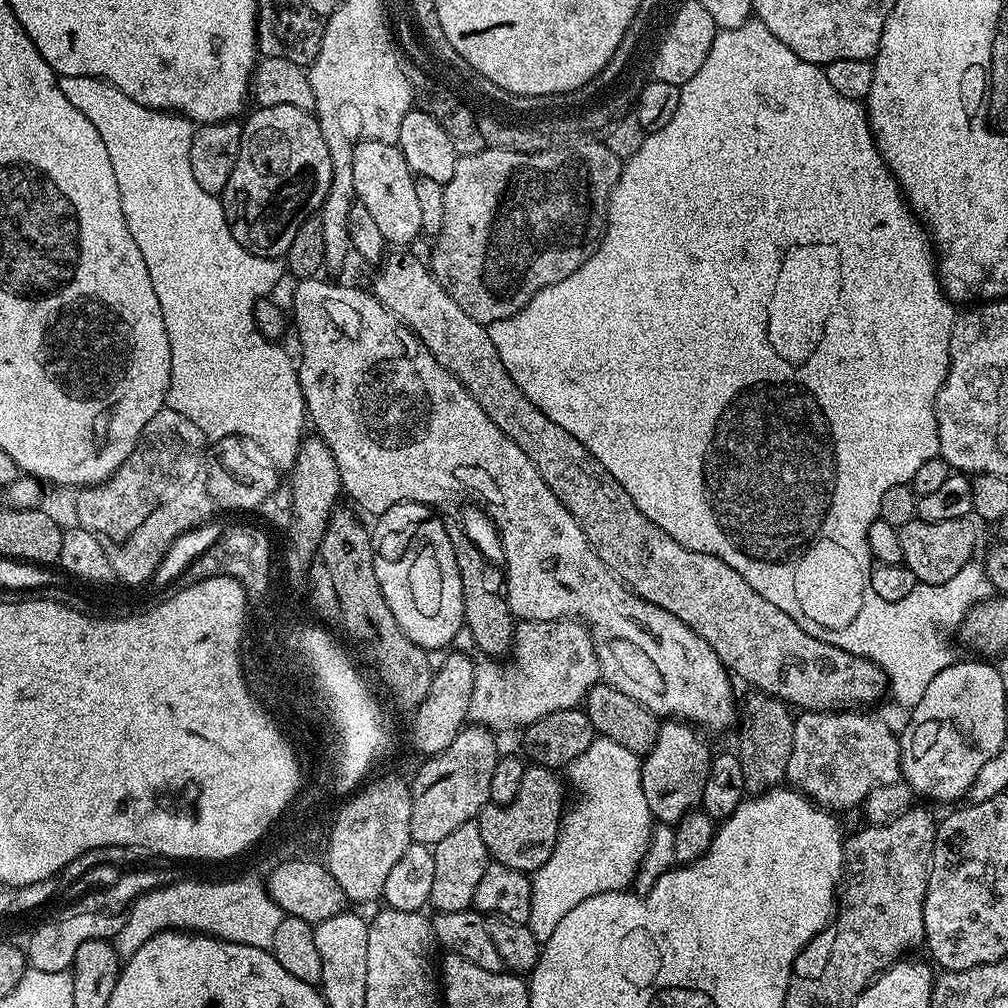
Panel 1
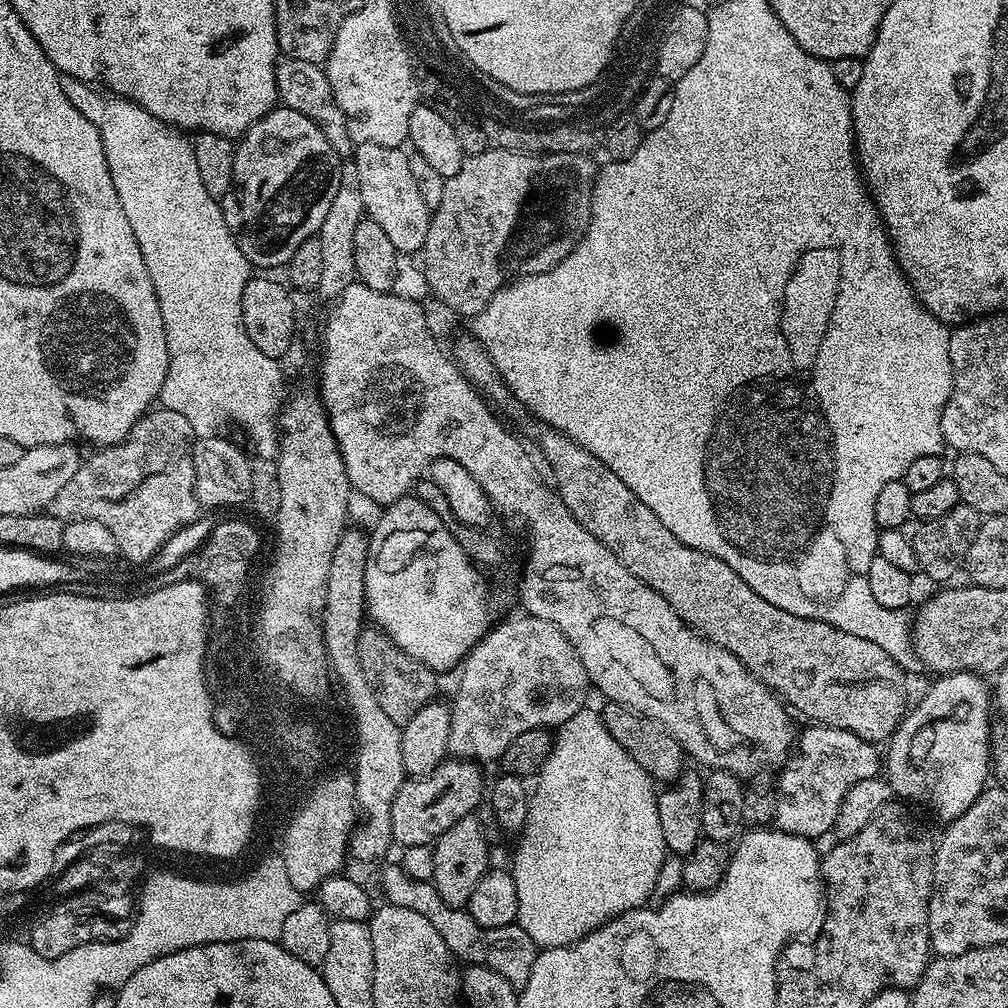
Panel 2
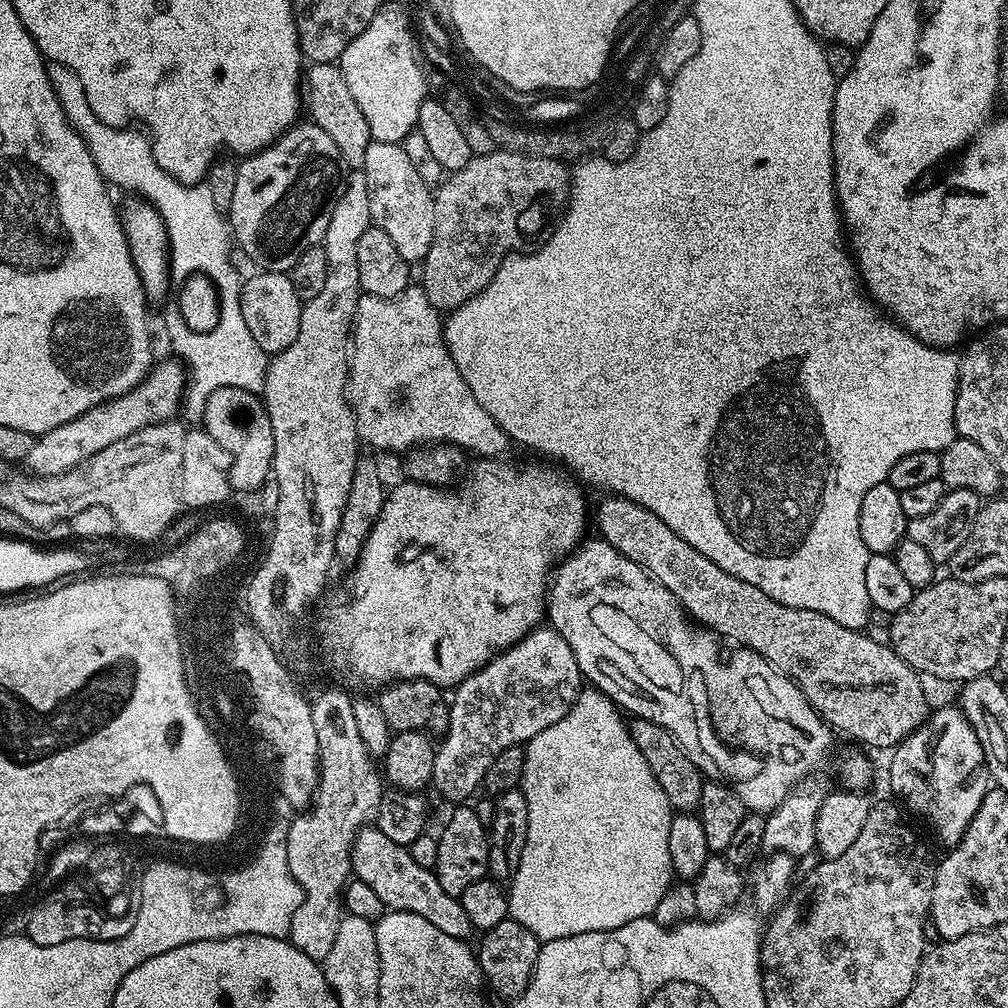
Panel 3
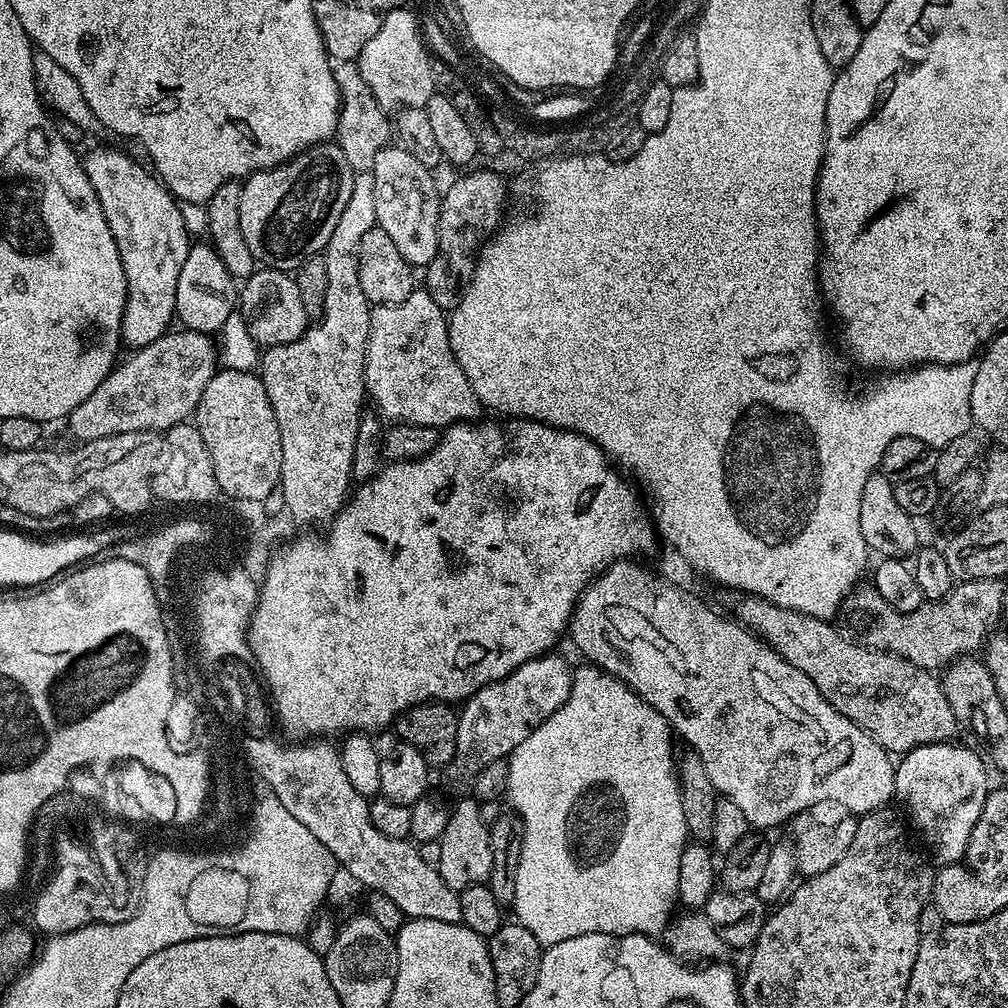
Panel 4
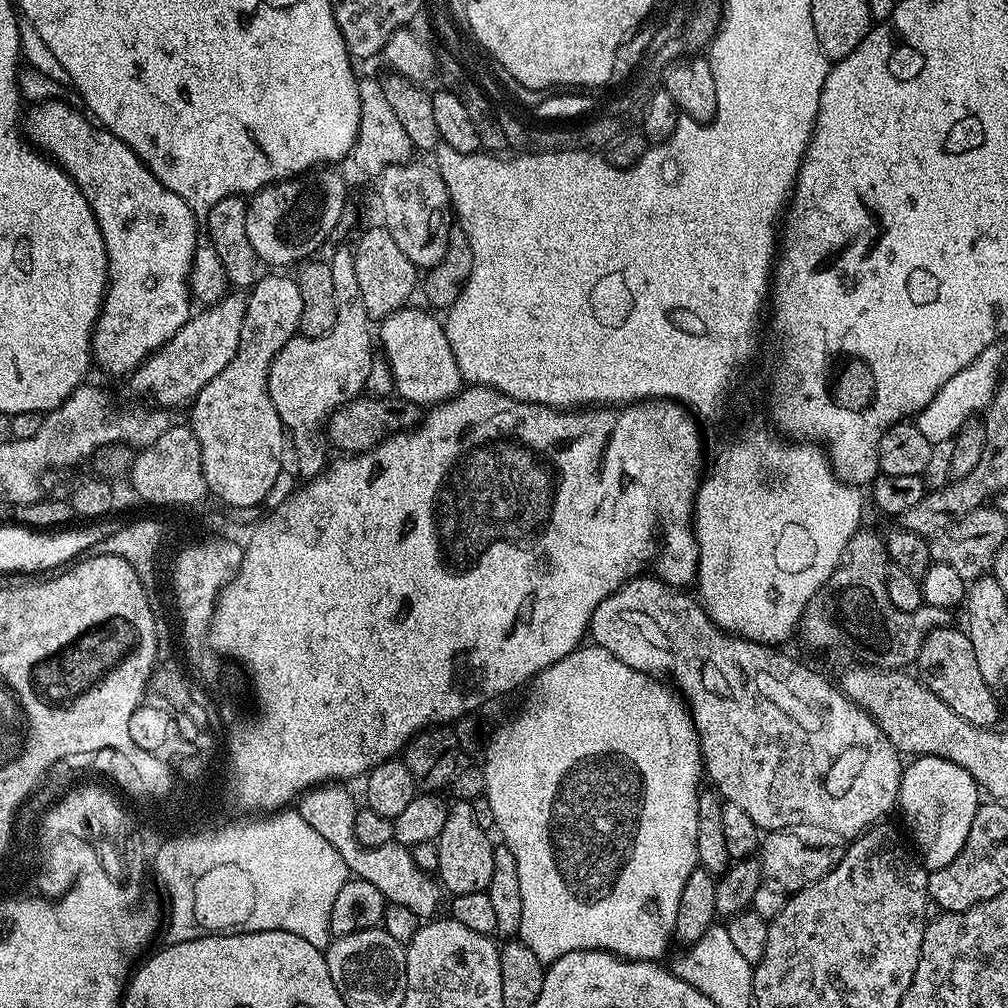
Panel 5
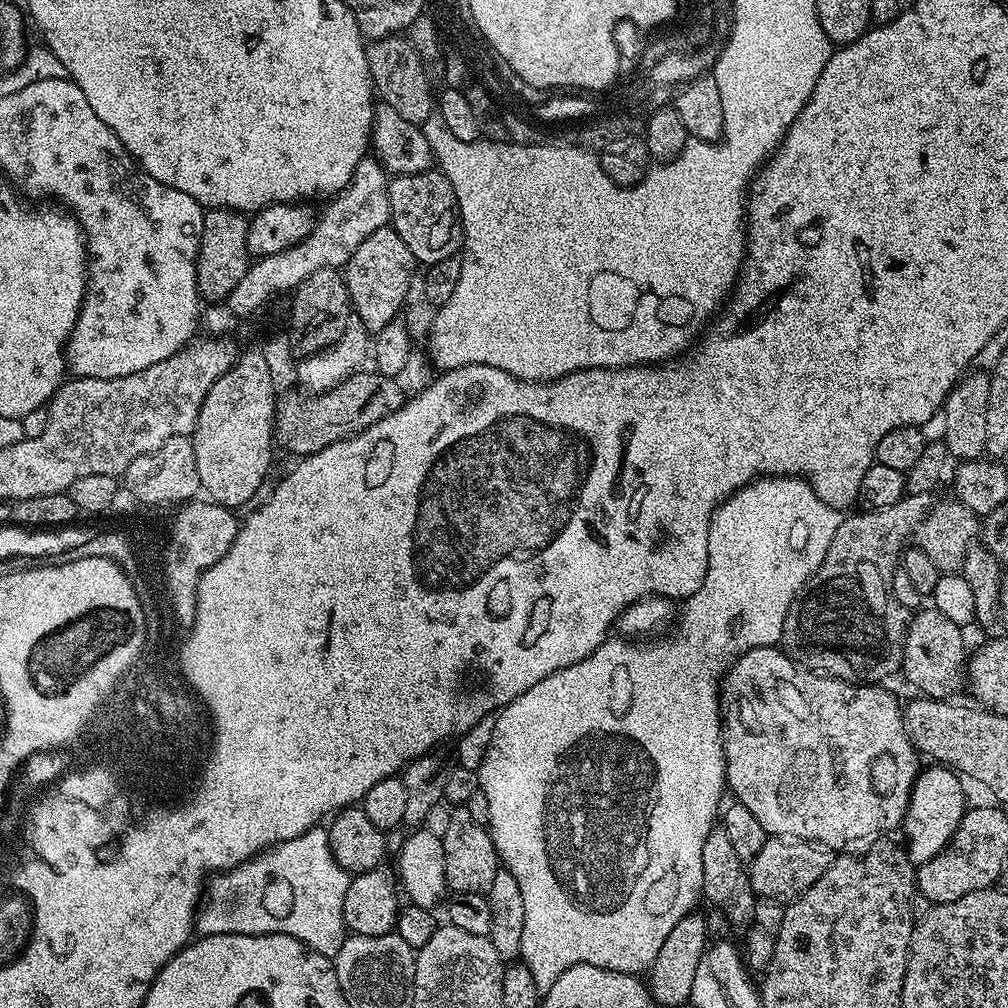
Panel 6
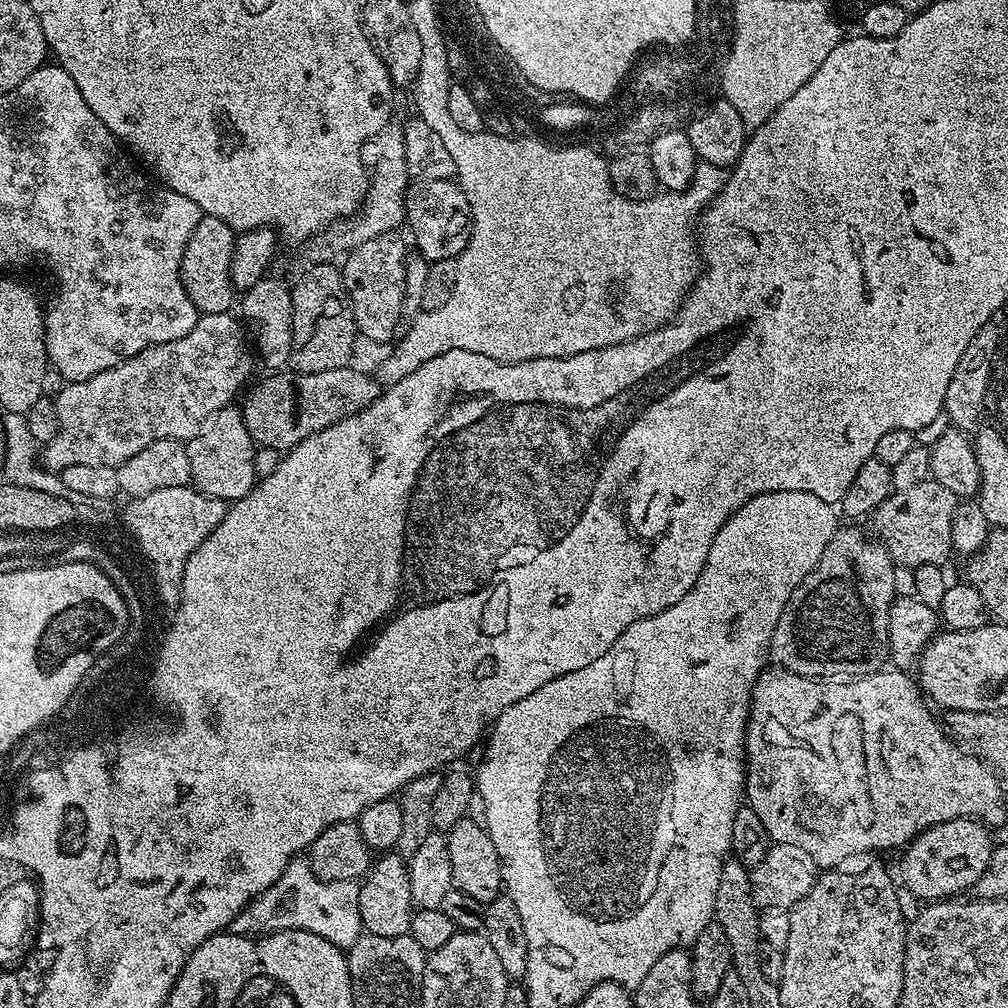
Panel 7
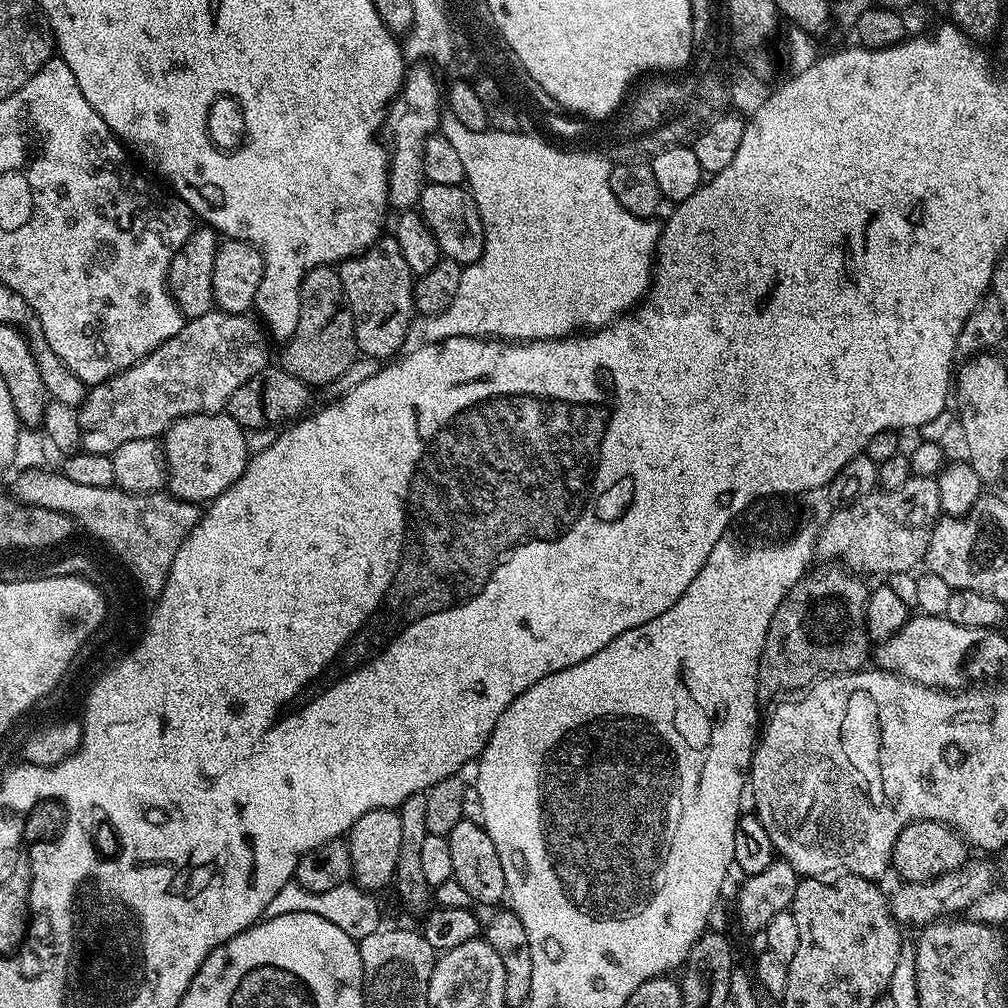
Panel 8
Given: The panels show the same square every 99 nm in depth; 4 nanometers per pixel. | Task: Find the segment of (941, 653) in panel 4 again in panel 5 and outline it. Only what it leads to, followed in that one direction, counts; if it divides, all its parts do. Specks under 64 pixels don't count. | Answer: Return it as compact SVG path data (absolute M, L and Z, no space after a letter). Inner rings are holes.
M858 530L852 535L848 548L840 560L840 565L804 607L804 612L800 615L798 636L804 639L806 647L817 648L820 652L826 651L827 648L837 648L838 651L853 656L851 659L861 664L874 668L904 670L915 661L924 639L945 623L945 613L941 609L925 603L918 610L907 612L898 610L898 606L894 606L894 602L890 602L890 594L886 594L886 574L890 561L884 550L881 533L864 531Z

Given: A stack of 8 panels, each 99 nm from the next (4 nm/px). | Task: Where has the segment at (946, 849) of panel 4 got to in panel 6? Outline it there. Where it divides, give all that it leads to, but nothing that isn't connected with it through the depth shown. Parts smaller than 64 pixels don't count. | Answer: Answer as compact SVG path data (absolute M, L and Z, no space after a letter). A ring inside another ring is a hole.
M928 766L919 773L912 784L912 793L908 799L908 809L904 815L902 833L908 841L908 857L917 866L930 862L950 842L958 830L966 811L964 804L965 781L953 769L947 766Z

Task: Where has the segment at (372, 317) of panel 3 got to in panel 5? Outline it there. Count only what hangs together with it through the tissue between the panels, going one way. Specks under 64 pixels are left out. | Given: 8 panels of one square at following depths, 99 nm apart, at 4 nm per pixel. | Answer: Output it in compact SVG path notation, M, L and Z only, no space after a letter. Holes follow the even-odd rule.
M405 306L394 314L387 316L378 324L378 344L384 347L383 359L392 374L394 392L401 400L409 400L421 406L435 406L444 400L451 400L462 387L458 362L454 358L454 350L450 350L448 335L444 332L443 323L431 316L431 311L423 312L420 308Z

